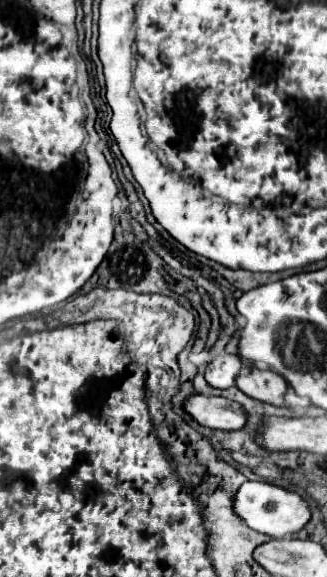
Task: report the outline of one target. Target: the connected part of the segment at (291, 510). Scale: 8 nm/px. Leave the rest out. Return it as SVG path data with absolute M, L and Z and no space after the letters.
M247 480L235 494L235 512L239 518L247 522L249 528L267 534L271 538L283 538L289 532L299 532L311 518L311 508L307 500L293 492L285 490L281 486L263 482L263 480Z

